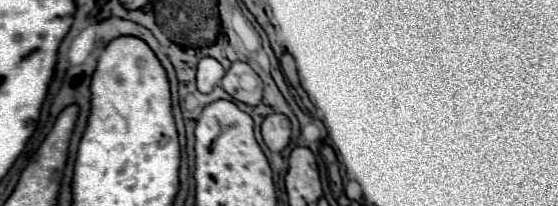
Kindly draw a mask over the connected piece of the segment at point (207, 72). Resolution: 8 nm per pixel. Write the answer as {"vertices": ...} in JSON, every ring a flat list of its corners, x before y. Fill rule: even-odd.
{"vertices":[[203,57,197,65,197,89,201,93,209,93,215,85,219,85,223,75,225,75,225,69,217,59]]}

